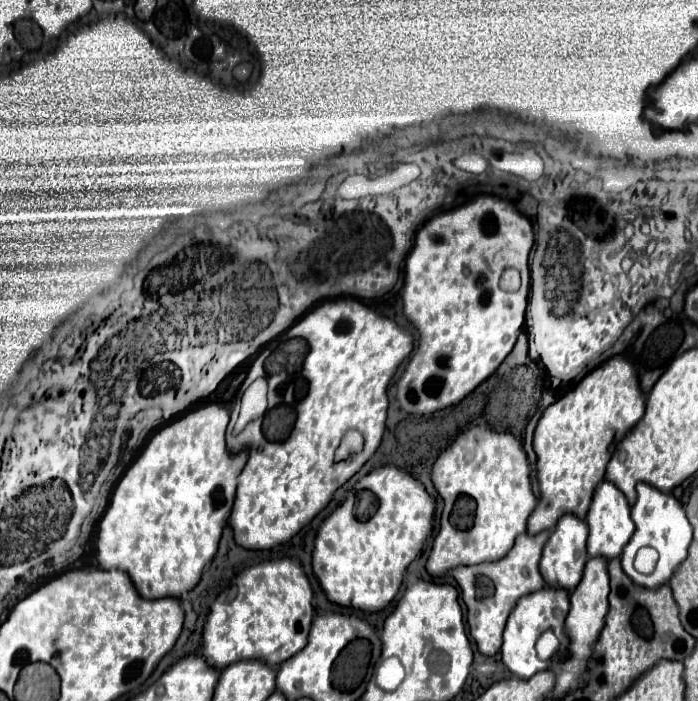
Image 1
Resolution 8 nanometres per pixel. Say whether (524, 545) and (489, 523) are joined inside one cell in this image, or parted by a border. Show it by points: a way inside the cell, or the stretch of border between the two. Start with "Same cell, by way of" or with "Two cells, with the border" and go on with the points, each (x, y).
Two cells, with the border (449, 574), (457, 566), (494, 562), (504, 558), (513, 547), (517, 536), (527, 531)

